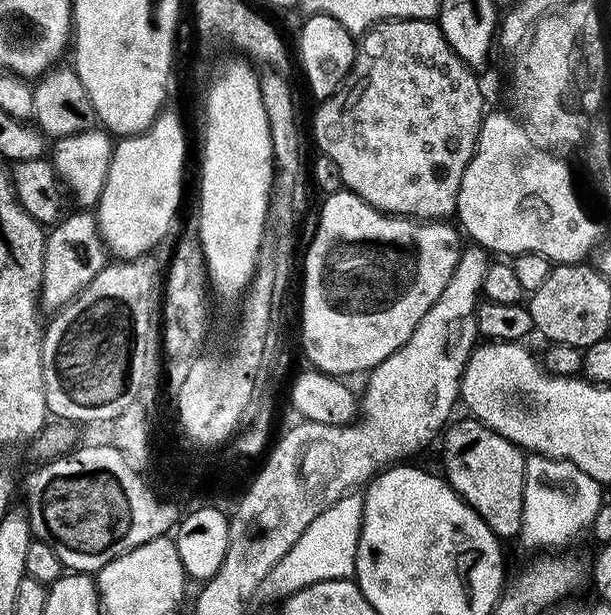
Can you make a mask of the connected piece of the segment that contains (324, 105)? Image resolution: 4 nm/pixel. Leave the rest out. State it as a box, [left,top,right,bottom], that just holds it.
[312,18,486,220]

